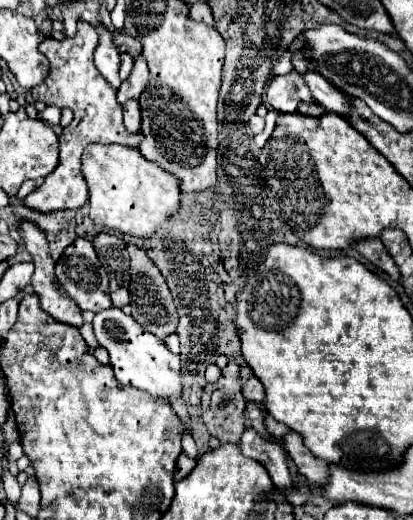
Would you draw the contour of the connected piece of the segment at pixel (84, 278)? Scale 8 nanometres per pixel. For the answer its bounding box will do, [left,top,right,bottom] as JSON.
[56,238,112,312]

